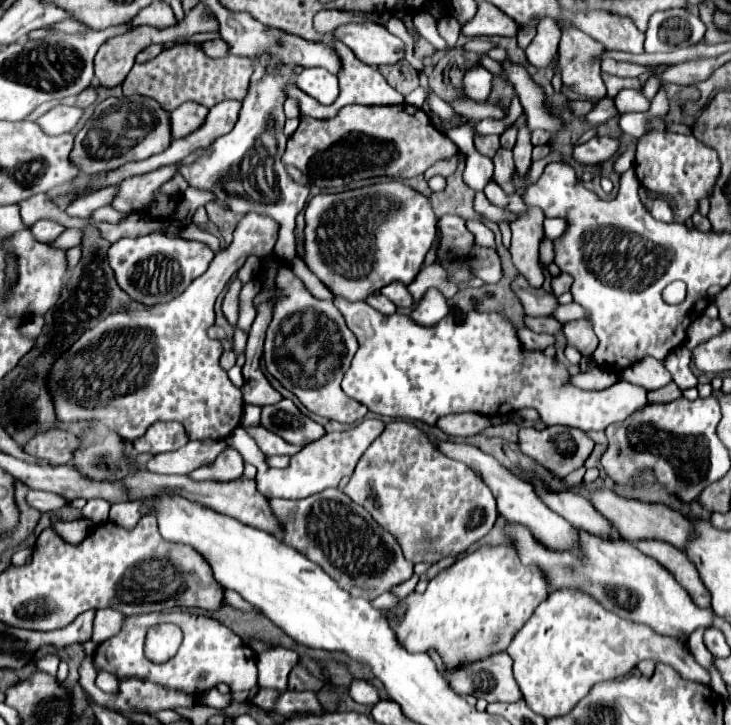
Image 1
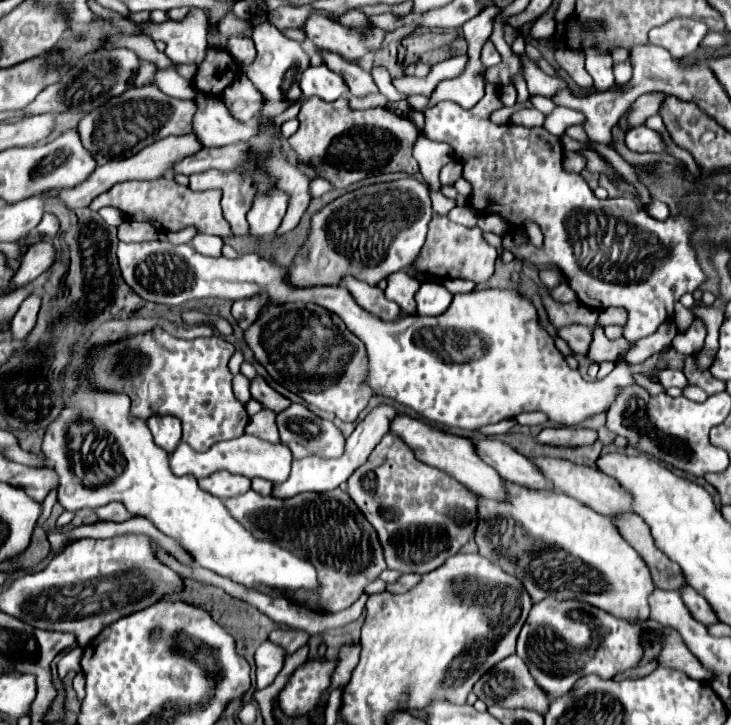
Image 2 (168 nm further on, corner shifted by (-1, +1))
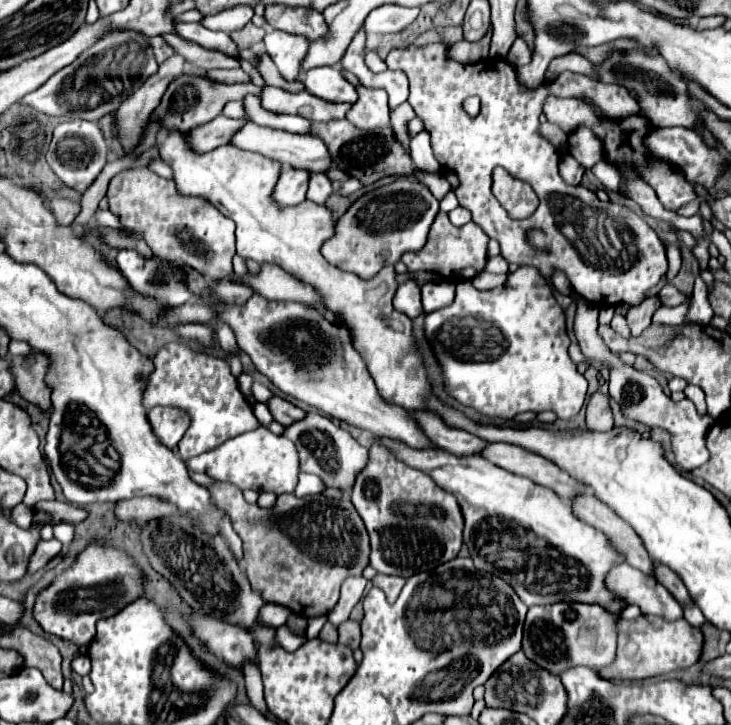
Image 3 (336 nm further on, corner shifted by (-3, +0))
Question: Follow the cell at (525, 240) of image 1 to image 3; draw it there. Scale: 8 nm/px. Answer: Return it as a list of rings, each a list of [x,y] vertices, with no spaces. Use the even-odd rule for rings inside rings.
[[[554,271],[554,275],[552,275],[552,283],[554,283],[556,291],[560,291],[560,293],[564,293],[564,295],[570,295],[570,293],[572,293],[570,281],[566,279],[566,275],[564,275],[562,271]]]

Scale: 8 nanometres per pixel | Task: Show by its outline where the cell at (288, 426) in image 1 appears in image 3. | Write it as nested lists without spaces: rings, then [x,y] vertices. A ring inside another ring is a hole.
[[[306,413],[304,419],[296,421],[294,425],[288,425],[284,429],[284,437],[294,441],[296,449],[298,449],[300,471],[314,473],[314,475],[322,477],[322,481],[326,481],[328,487],[350,489],[350,485],[354,483],[354,477],[358,475],[358,471],[362,469],[362,465],[366,465],[368,449],[358,445],[356,439],[348,431],[336,427],[326,415]]]

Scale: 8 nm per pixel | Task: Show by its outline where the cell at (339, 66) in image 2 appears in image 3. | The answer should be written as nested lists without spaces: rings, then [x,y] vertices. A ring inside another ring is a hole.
[[[356,85],[358,101],[352,105],[346,119],[358,129],[376,129],[388,125],[388,95],[382,89],[370,89],[364,85]]]

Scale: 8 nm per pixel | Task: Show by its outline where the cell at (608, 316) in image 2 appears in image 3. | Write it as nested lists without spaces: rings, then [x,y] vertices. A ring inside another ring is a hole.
[[[650,297],[650,301],[644,301],[642,305],[638,307],[630,307],[626,311],[626,321],[628,321],[628,327],[632,329],[634,337],[642,335],[648,327],[650,327],[650,319],[652,319],[652,313],[660,307],[660,299],[658,297]]]

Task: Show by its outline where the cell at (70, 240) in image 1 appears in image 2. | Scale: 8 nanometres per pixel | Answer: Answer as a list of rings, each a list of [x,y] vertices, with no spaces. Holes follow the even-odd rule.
[[[40,242],[30,246],[30,250],[22,256],[20,268],[16,272],[16,284],[28,284],[32,280],[36,280],[42,272],[46,272],[54,260],[54,252],[52,252],[52,242]]]

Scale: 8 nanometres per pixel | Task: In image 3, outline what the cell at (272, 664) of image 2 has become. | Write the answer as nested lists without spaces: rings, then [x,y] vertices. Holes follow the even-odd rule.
[[[282,625],[282,627],[276,629],[274,641],[276,641],[276,645],[282,647],[284,651],[296,651],[306,639],[304,639],[304,635],[302,635],[302,637],[294,637],[294,635],[290,633],[290,629],[286,629],[286,625]]]

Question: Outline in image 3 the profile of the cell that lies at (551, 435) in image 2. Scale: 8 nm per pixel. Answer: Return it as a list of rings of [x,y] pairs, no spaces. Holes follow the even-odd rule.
[[[594,393],[590,397],[590,403],[586,407],[586,427],[590,431],[600,431],[600,433],[606,433],[614,427],[612,425],[612,411],[610,411],[606,395]]]

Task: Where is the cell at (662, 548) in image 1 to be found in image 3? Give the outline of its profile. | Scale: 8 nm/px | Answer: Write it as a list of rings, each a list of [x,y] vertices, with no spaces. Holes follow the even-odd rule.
[[[594,495],[576,497],[572,501],[572,505],[574,505],[574,513],[578,513],[578,517],[582,517],[582,521],[586,521],[588,525],[594,525],[596,529],[602,529],[614,541],[614,545],[618,545],[618,549],[622,549],[622,553],[626,553],[628,565],[640,569],[646,575],[654,575],[654,561],[650,559],[642,539],[608,505],[604,505]]]

